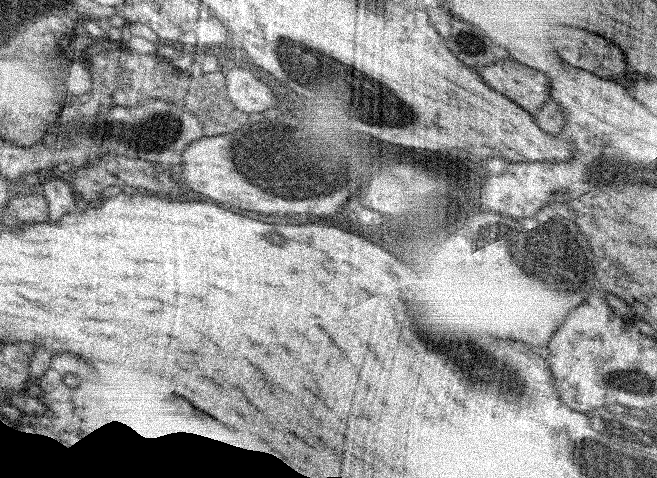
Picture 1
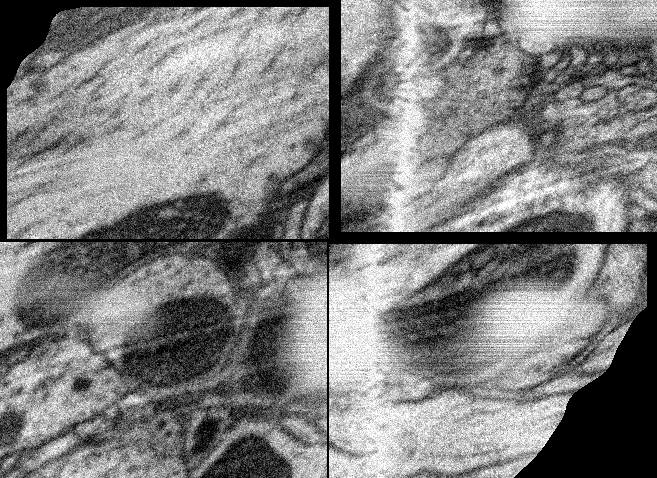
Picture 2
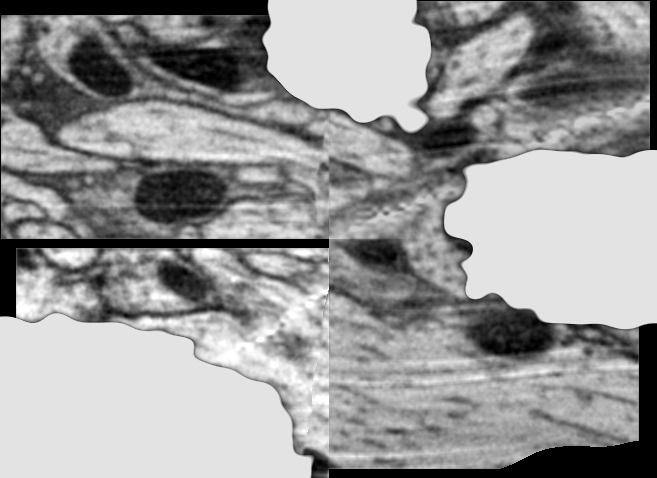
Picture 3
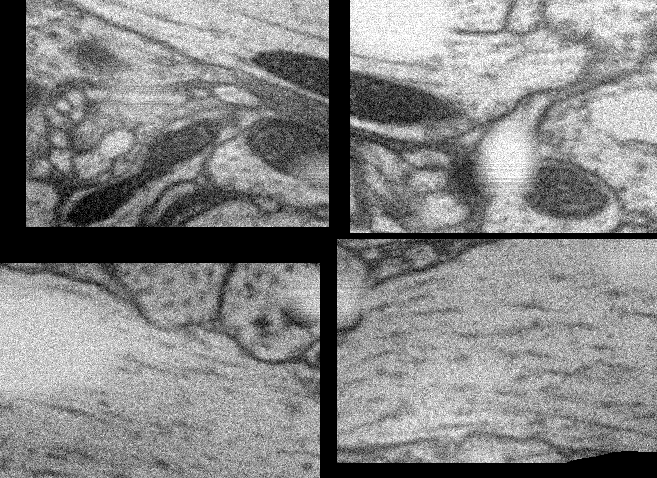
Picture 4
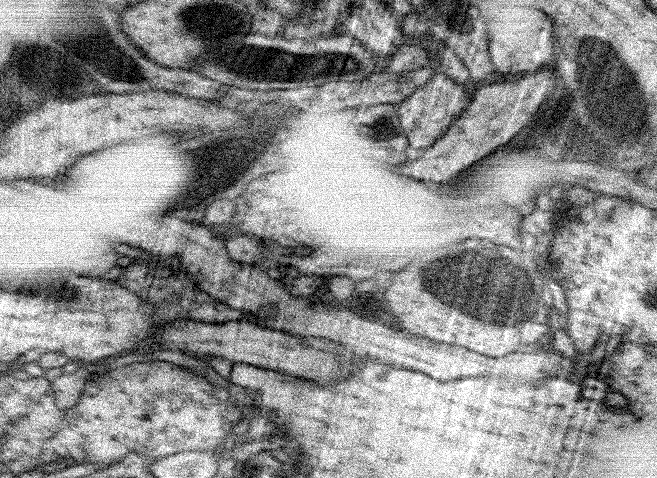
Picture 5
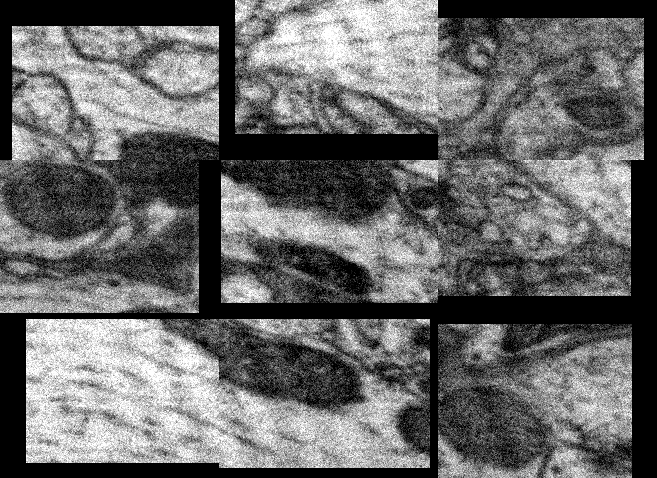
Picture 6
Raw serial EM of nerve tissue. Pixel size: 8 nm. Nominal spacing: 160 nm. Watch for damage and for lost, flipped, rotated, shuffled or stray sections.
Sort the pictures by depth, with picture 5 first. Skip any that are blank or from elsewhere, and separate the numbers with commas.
5, 3, 2, 6, 1, 4

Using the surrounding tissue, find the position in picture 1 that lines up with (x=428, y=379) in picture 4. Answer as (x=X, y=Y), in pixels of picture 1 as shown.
(x=33, y=308)

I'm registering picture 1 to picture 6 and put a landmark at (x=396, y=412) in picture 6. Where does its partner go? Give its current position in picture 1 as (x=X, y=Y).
(x=580, y=446)

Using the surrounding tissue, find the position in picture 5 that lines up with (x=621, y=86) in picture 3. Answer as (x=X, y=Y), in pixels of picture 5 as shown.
(x=643, y=138)

